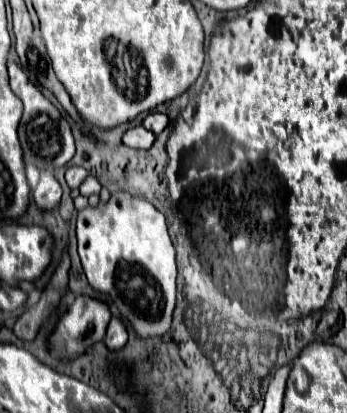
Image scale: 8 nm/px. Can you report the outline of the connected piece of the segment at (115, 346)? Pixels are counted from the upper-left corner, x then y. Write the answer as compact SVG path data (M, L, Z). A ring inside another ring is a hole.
M112 319L108 325L108 331L106 331L106 337L104 337L104 345L110 351L118 351L126 345L126 341L128 341L126 327L120 323L120 319Z

